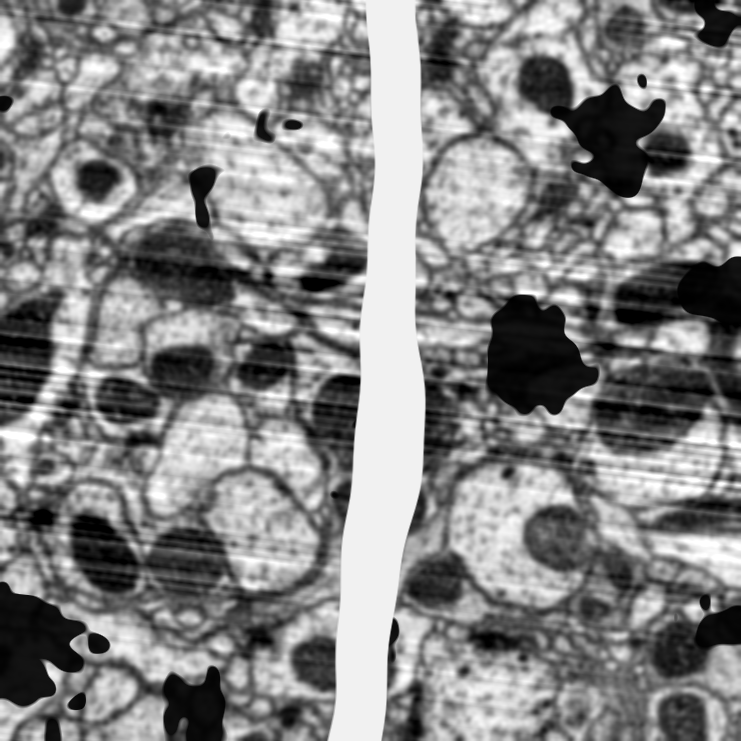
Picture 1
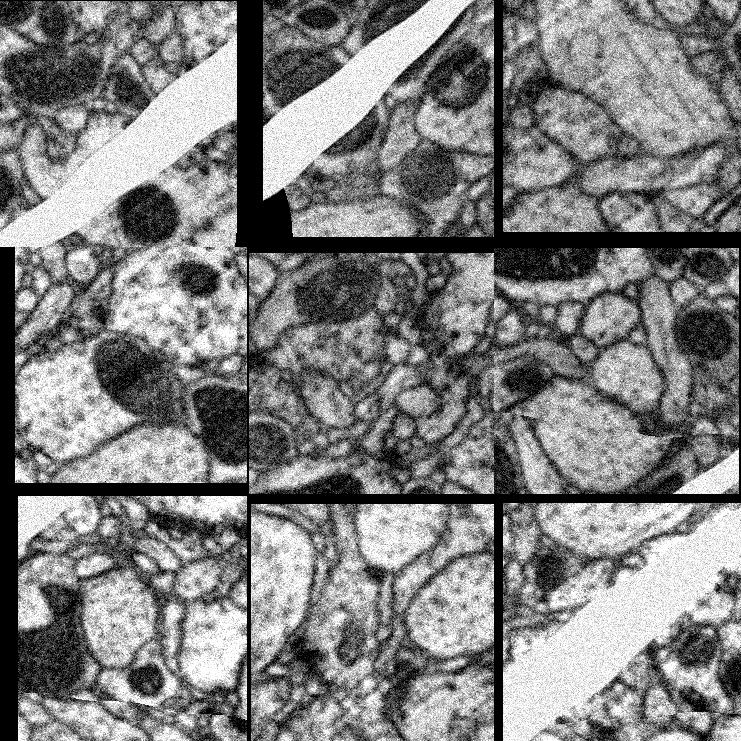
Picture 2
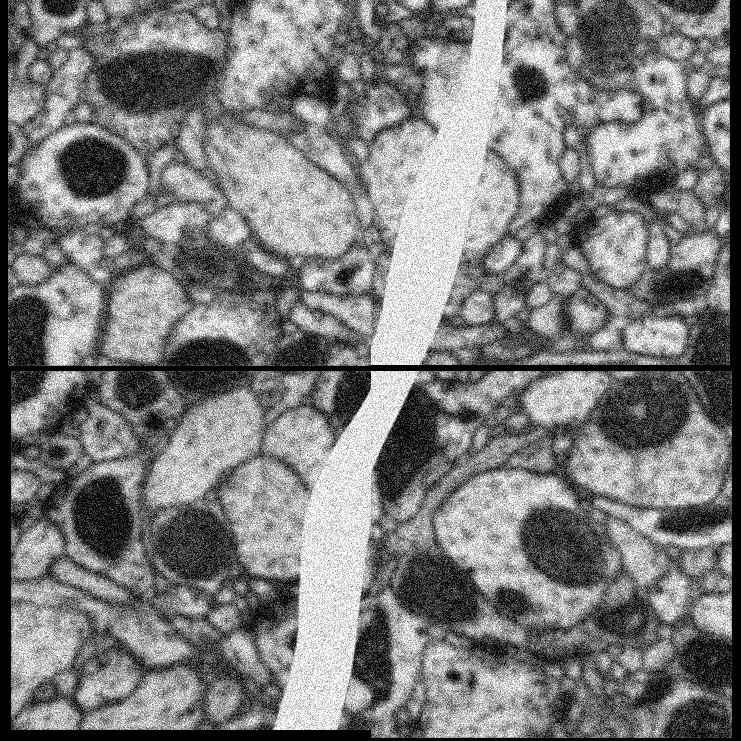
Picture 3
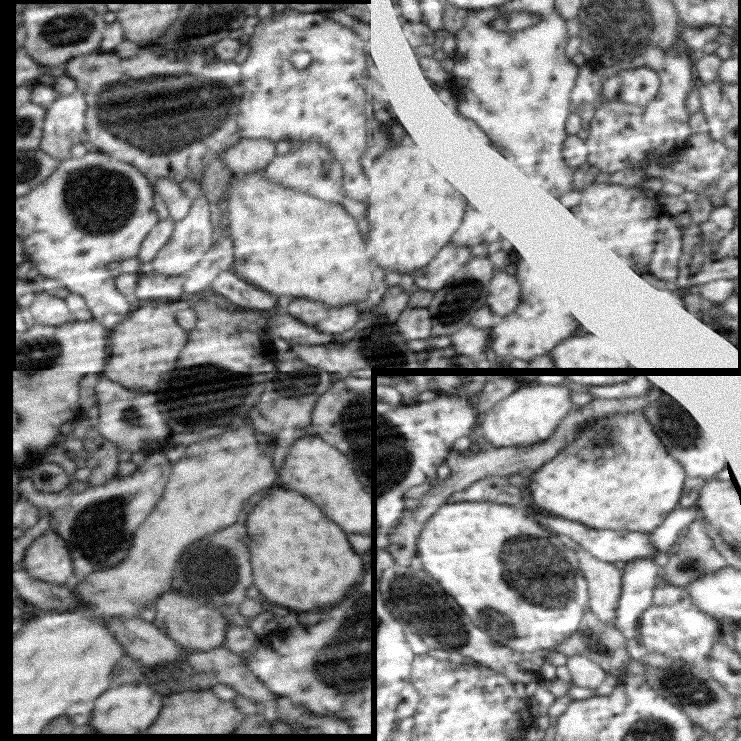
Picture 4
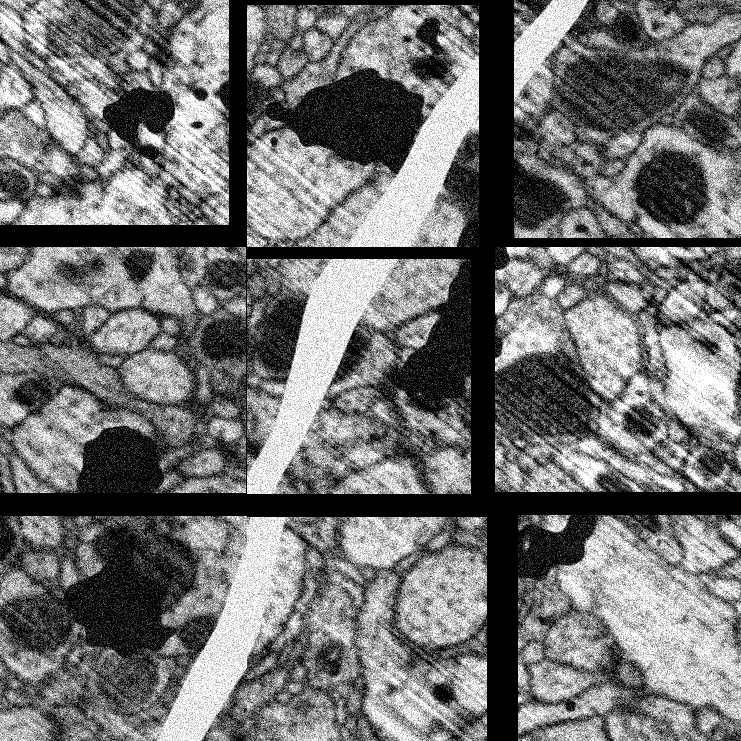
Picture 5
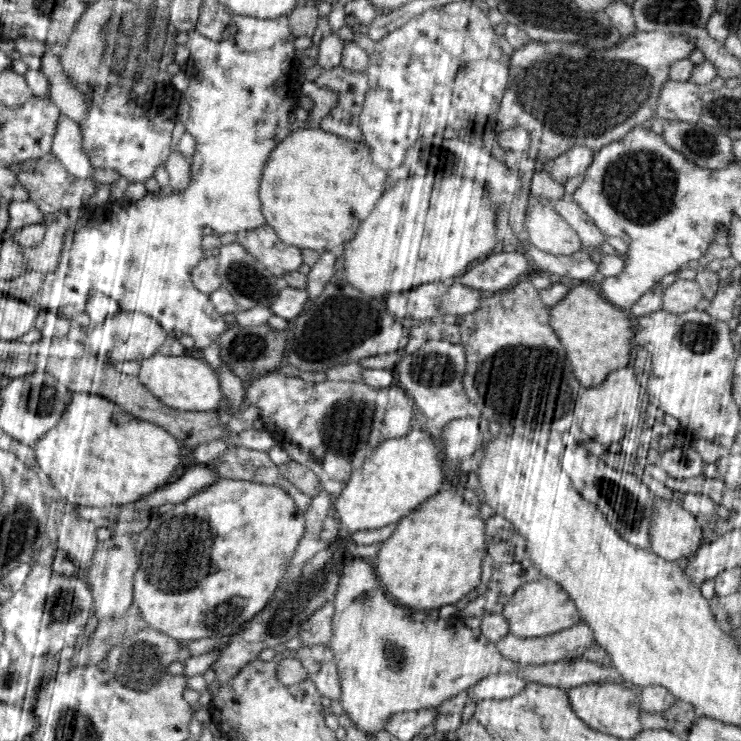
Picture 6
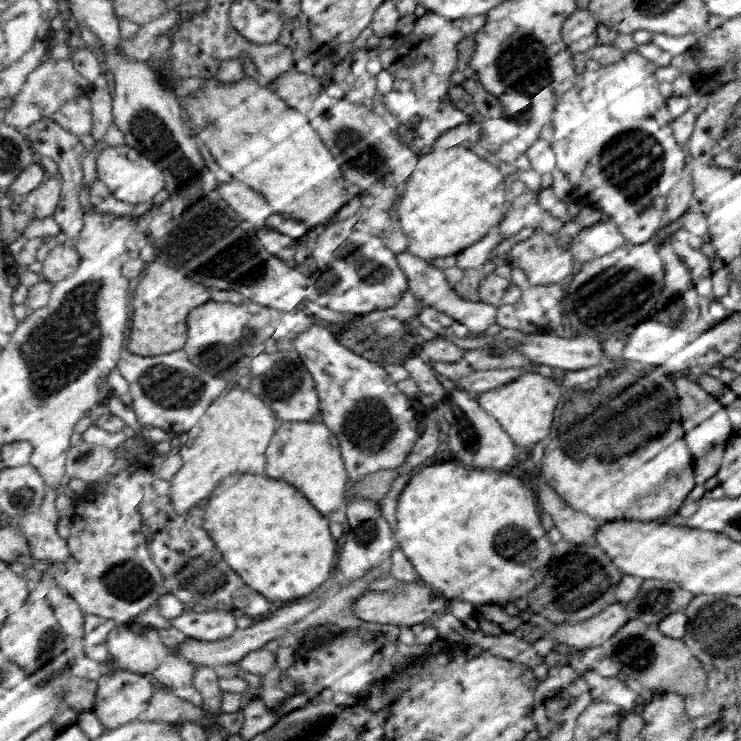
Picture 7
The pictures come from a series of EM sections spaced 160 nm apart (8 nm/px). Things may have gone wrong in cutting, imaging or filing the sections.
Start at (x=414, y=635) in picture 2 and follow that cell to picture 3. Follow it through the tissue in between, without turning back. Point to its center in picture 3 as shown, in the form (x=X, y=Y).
(x=280, y=531)

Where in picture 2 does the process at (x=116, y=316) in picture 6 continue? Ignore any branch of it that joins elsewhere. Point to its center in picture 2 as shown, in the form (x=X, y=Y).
(x=612, y=317)

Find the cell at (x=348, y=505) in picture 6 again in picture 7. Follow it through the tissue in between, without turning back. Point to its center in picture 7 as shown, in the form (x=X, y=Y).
(x=306, y=455)

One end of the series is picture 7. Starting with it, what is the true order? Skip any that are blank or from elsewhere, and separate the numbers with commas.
7, 1, 3, 4, 6, 5, 2

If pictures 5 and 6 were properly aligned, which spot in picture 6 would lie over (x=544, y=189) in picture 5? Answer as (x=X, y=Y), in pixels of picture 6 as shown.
(x=513, y=193)

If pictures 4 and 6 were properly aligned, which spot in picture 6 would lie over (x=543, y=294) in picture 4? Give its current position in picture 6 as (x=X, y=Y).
(x=166, y=274)

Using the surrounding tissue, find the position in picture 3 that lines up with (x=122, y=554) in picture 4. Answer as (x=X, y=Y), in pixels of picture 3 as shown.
(x=120, y=525)

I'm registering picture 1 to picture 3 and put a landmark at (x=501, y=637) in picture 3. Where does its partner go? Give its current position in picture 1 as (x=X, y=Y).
(x=499, y=635)

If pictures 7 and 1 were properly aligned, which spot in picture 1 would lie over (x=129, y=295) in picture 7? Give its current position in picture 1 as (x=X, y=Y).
(x=87, y=304)

